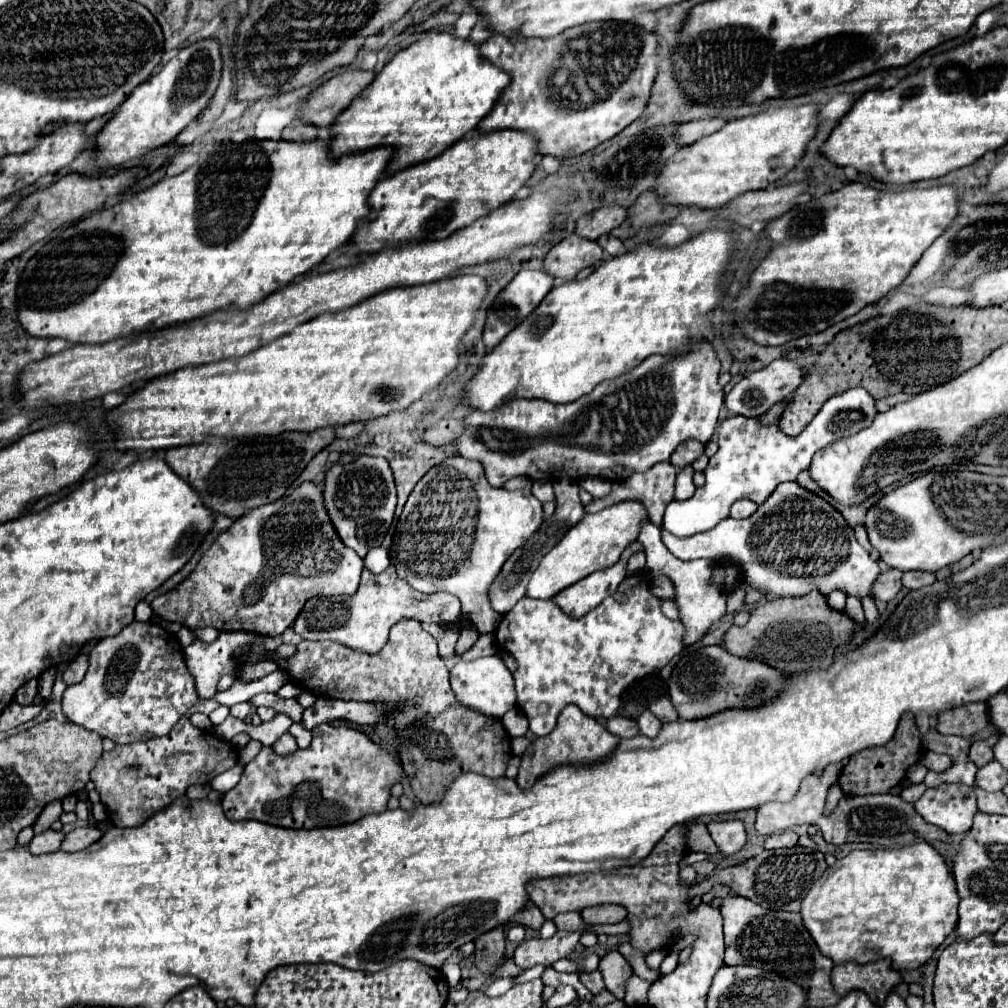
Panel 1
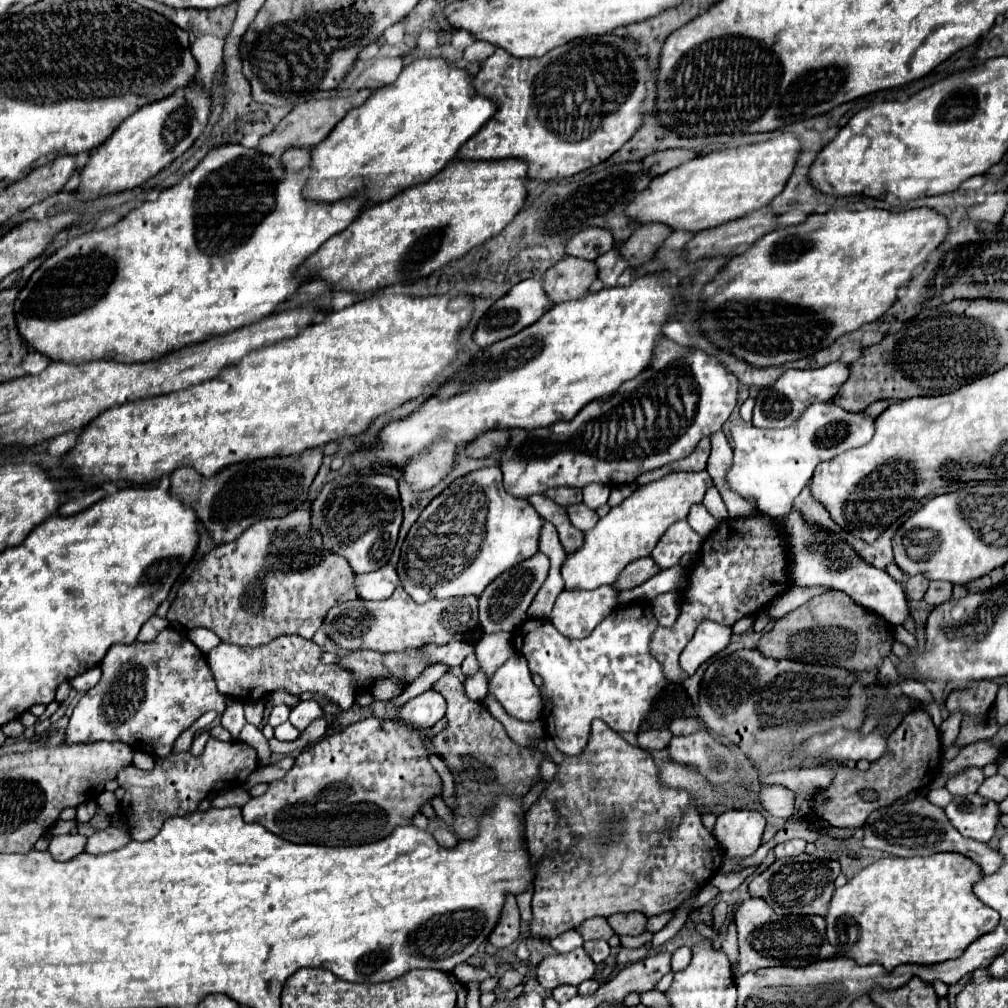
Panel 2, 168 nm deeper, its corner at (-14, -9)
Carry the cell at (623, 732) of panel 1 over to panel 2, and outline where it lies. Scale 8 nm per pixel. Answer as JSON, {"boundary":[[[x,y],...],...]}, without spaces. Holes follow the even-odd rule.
{"boundary":[[[646,730],[638,734],[638,744],[644,750],[664,750],[672,738],[670,730]]]}

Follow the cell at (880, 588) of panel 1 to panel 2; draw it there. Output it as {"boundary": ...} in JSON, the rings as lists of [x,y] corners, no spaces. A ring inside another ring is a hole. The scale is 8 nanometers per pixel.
{"boundary":[[[912,576],[912,578],[908,578],[906,584],[904,584],[906,596],[910,600],[922,600],[926,590],[928,590],[928,584],[930,584],[930,580],[924,578],[924,576]]]}

